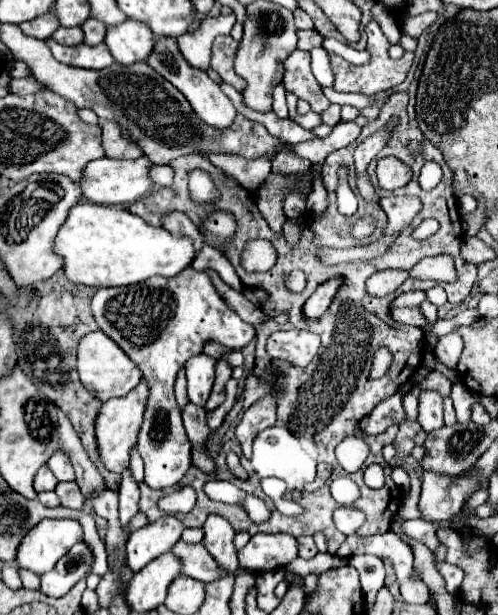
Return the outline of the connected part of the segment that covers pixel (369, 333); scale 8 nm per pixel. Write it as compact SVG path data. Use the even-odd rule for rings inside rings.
M396 92L396 94L392 94L392 98L382 106L380 116L378 116L376 120L368 122L368 124L362 128L362 136L360 136L356 142L352 142L352 144L346 146L346 148L340 148L340 150L332 152L332 154L326 158L326 162L324 162L324 166L322 166L322 176L324 176L324 186L326 186L326 190L328 190L328 208L324 210L322 218L312 218L310 214L304 214L304 218L306 218L306 220L304 220L306 228L304 228L302 236L308 240L306 246L288 244L282 232L272 232L272 230L268 228L264 216L260 214L252 192L244 190L242 186L234 186L234 188L220 186L220 188L218 188L218 190L222 192L222 198L220 198L220 202L216 202L216 208L220 208L220 210L232 214L234 220L236 220L236 226L238 226L238 230L236 230L236 234L234 234L234 240L232 240L232 244L228 246L228 252L226 252L224 256L226 256L226 258L232 262L232 266L236 268L236 274L238 274L238 278L240 278L240 282L242 282L244 288L260 288L260 290L264 290L264 292L268 294L268 298L266 298L266 302L264 302L264 306L262 306L262 312L264 312L264 316L266 316L268 320L262 322L262 324L258 324L258 326L254 326L254 330L256 330L256 366L254 366L252 374L250 374L250 376L246 378L246 382L244 382L244 394L238 398L234 410L226 416L226 420L224 420L222 426L218 428L218 434L214 432L214 434L212 434L212 440L206 442L206 452L208 452L208 456L216 462L218 472L206 474L206 472L198 470L198 468L192 464L192 466L188 468L186 476L182 478L182 482L184 482L186 486L192 486L192 488L196 490L196 494L198 494L198 500L196 500L196 506L194 506L192 512L188 512L188 514L174 514L174 516L184 524L184 528L200 528L200 526L206 522L206 518L208 518L210 514L218 514L218 516L226 518L226 520L232 524L232 528L234 528L236 532L242 532L242 530L250 532L250 524L244 524L244 516L242 516L244 510L242 510L242 508L234 508L234 506L222 506L220 502L210 500L210 498L204 494L204 484L206 484L208 480L214 480L214 478L224 480L224 474L228 476L228 468L226 468L226 464L224 464L228 452L236 452L236 454L242 456L242 452L236 450L236 442L228 442L228 436L232 436L232 434L230 434L230 428L240 420L242 412L246 410L246 406L242 406L242 404L254 404L258 398L262 398L262 396L274 392L274 394L276 394L278 422L286 422L286 426L284 426L284 424L276 424L274 428L264 430L264 432L260 432L260 434L254 438L252 456L250 456L248 462L244 464L244 470L248 472L248 478L250 478L252 474L258 474L260 478L262 478L262 476L276 476L276 478L282 478L282 480L286 482L286 486L288 486L288 490L284 492L284 498L286 498L286 500L292 498L292 490L300 490L300 492L302 492L302 498L300 498L298 502L300 502L300 506L304 508L306 514L302 514L302 516L284 516L284 514L280 514L280 512L274 508L274 504L270 502L270 498L266 498L262 492L256 492L256 496L260 496L260 498L270 506L270 510L272 510L274 514L272 514L272 518L270 518L266 524L252 526L252 530L254 530L254 532L270 532L270 534L288 532L288 534L292 534L292 536L312 536L312 534L316 534L316 532L322 532L322 534L326 536L328 552L334 554L334 552L340 548L340 544L346 540L346 536L336 530L334 520L332 520L332 512L338 508L338 504L336 504L336 500L330 496L328 484L324 484L324 486L322 486L320 490L316 490L316 492L304 492L304 484L314 480L314 476L316 476L316 464L318 464L318 462L332 464L332 466L334 466L332 480L336 478L334 448L336 448L336 444L338 444L342 438L346 438L346 436L358 436L358 438L362 438L362 440L368 444L368 448L370 448L368 464L370 464L370 462L376 462L376 464L380 464L380 466L384 468L384 472L386 472L386 484L384 484L384 488L380 488L380 490L370 490L370 488L362 482L362 470L350 474L352 480L354 480L354 482L358 484L358 488L360 488L360 498L358 498L356 508L366 514L366 522L358 528L358 534L360 534L360 536L368 536L368 534L382 534L382 532L388 532L388 530L390 530L392 518L394 518L394 514L398 512L398 502L400 502L400 498L404 498L404 496L400 496L400 488L398 488L398 486L392 482L392 478L390 478L392 468L384 462L384 458L382 458L382 448L384 448L386 444L392 444L392 442L394 442L398 428L396 428L396 426L390 426L384 434L366 436L366 434L360 430L358 424L360 424L360 420L362 420L366 414L370 414L382 400L390 398L390 396L408 380L408 376L412 378L416 364L422 364L424 332L422 332L420 328L414 328L414 326L398 324L398 322L390 316L390 304L392 304L392 300L394 300L396 296L400 296L402 292L408 292L408 290L419 289L427 291L434 286L434 282L408 278L398 290L390 292L388 296L376 298L376 296L370 296L370 294L366 292L366 280L368 280L374 272L386 270L386 268L390 268L390 266L402 266L402 270L410 270L410 268L412 268L418 260L422 260L424 256L450 254L450 256L456 260L456 264L458 264L458 282L449 283L449 291L447 283L445 289L449 296L449 302L458 303L464 301L466 296L470 294L470 290L472 290L472 286L474 286L474 282L476 282L476 276L478 276L478 274L476 274L476 266L460 258L460 244L462 244L462 238L464 238L464 236L462 236L462 226L460 226L460 218L458 218L460 212L458 212L458 206L456 206L456 196L454 196L454 192L452 192L452 170L450 170L448 164L444 162L442 152L440 152L432 142L428 142L428 140L424 138L424 134L422 134L418 128L412 128L412 126L408 124L406 106L408 106L408 94L406 94L406 92ZM394 114L400 116L400 126L392 132L392 140L390 140L390 144L380 152L380 156L396 156L396 158L400 158L406 166L412 168L414 178L412 178L412 182L410 182L408 186L404 186L404 188L400 188L400 190L394 190L394 192L386 192L386 190L382 190L382 188L378 186L378 182L376 182L376 172L374 172L376 160L374 160L374 162L370 164L372 184L376 186L378 196L406 196L406 194L418 196L418 198L422 198L424 208L422 208L422 212L414 218L412 226L406 228L406 230L398 236L398 240L388 248L388 252L386 252L384 256L380 256L380 258L376 258L376 260L366 260L366 262L338 264L338 266L332 266L332 268L322 268L322 264L316 262L316 258L314 258L314 248L316 248L316 246L346 248L346 240L348 240L346 236L350 236L350 234L348 234L348 218L346 218L346 216L344 216L344 224L340 222L336 228L332 226L332 218L334 218L332 212L338 212L338 210L336 210L336 192L334 192L334 190L336 190L336 184L338 184L338 176L336 176L338 166L340 166L340 164L346 164L346 166L348 166L348 170L350 170L350 186L356 188L354 158L352 158L354 148L356 148L364 138L368 138L368 136L374 134L378 128L382 128L382 124L384 124L390 116L394 116ZM412 138L418 138L418 140L422 140L424 144L428 144L428 160L440 164L440 168L442 168L442 172L444 172L440 184L438 184L436 188L432 188L432 190L422 190L420 184L418 184L420 168L422 168L422 164L424 164L426 160L424 160L424 158L406 156L406 142L412 140ZM424 218L436 218L436 220L440 222L440 230L438 230L434 236L426 238L426 240L416 240L416 238L412 238L412 230L414 230ZM260 236L262 236L262 238L268 238L270 242L274 242L274 246L276 246L276 250L278 250L278 260L276 260L276 264L272 266L272 270L268 270L268 272L264 272L264 274L250 274L250 272L246 272L246 270L240 266L240 252L243 252L244 246L246 246L248 240L260 238ZM294 268L304 270L304 272L306 272L306 278L308 278L308 286L306 286L306 290L304 290L302 294L290 294L290 292L286 290L286 286L284 286L284 276L286 276L286 272L290 272L290 270L294 270ZM328 278L342 278L342 280L344 280L342 286L340 286L340 290L338 290L338 294L334 296L334 302L330 304L330 308L326 310L326 314L322 316L322 320L314 320L314 322L310 320L310 322L302 324L302 326L306 326L306 330L316 332L316 334L322 338L322 346L320 346L320 348L322 348L322 374L318 374L318 356L316 356L314 362L310 362L306 368L298 368L298 366L292 366L290 362L270 358L268 352L266 352L266 340L268 340L268 336L270 336L272 332L276 332L274 316L276 316L280 310L288 310L290 316L302 316L302 306L304 306L304 302L306 302L306 300L310 298L310 294L312 294L320 284L324 284ZM378 346L390 346L390 350L392 350L392 354L394 354L394 360L392 360L392 366L390 366L390 370L388 370L388 374L386 374L384 378L372 380L372 378L370 378L370 366L372 366L372 356L374 356L374 352L376 352ZM296 430L302 432L302 438L300 438L300 436L294 436Z

